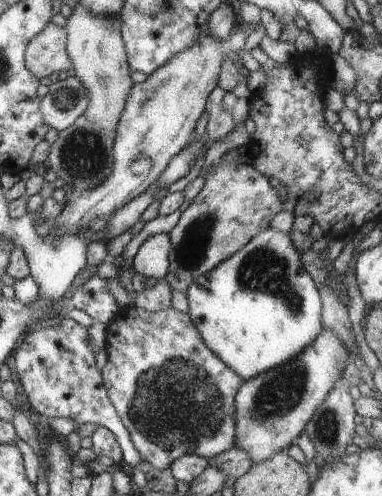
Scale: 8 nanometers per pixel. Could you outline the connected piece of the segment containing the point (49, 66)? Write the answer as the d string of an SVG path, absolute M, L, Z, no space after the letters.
M50 22L42 33L30 40L25 51L26 67L40 81L49 83L54 73L72 67L67 54L66 30Z

